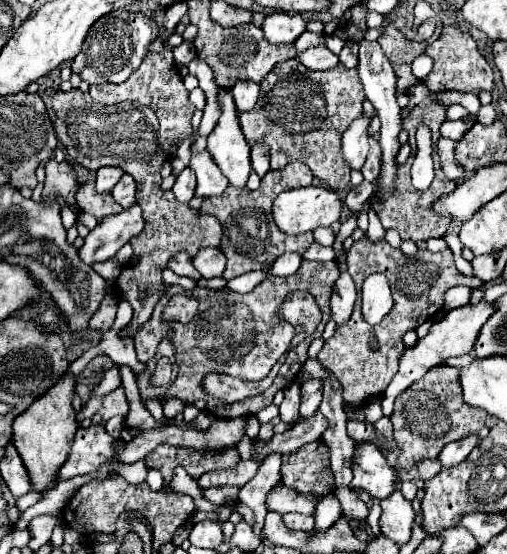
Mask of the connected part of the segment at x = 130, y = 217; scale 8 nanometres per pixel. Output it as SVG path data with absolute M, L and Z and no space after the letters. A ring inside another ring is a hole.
M135 204L119 214L105 216L87 236L79 256L85 264L105 262L113 258L123 244L127 244L133 236L137 236L145 226L141 216L141 206Z

